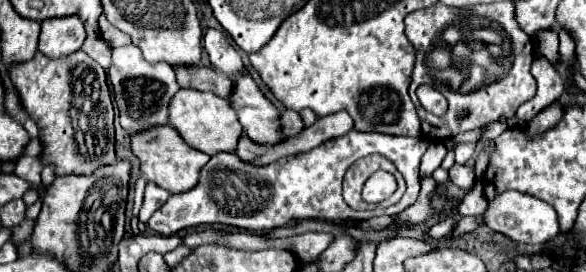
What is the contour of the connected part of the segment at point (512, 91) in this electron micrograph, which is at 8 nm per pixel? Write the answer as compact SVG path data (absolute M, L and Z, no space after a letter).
M515 56L515 58L513 58L511 72L509 72L505 78L501 78L501 80L489 84L489 86L483 86L483 88L479 88L479 90L475 90L475 92L467 92L467 94L461 94L461 92L453 92L453 94L450 94L450 90L452 89L444 84L437 84L436 88L443 93L443 96L445 96L447 102L449 102L449 110L447 110L447 114L445 114L443 118L439 118L439 116L435 116L435 114L427 112L427 110L419 104L419 100L417 100L417 96L415 96L417 84L413 82L413 84L409 86L409 96L411 96L413 104L417 106L417 114L419 114L419 120L421 120L423 134L425 134L427 138L431 138L431 140L443 140L443 138L453 138L453 136L459 134L459 132L467 132L467 130L473 130L473 128L477 128L477 126L489 124L489 122L513 118L515 112L517 112L517 108L519 108L523 102L531 100L531 98L535 96L535 90L537 90L537 82L535 82L535 78L533 78L533 74L531 74L531 62L533 62L533 56Z

